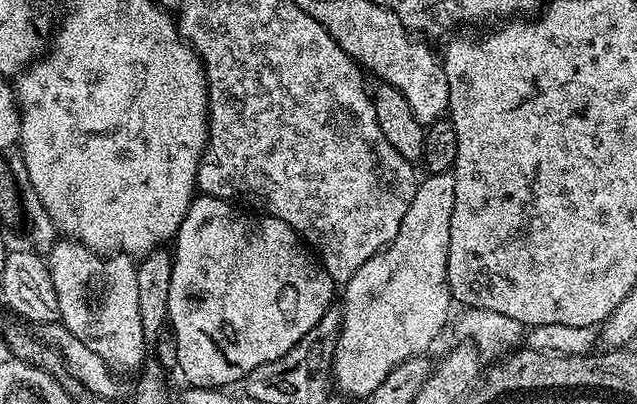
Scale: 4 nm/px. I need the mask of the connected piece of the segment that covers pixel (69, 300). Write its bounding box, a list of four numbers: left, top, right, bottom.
[48,240,148,375]

